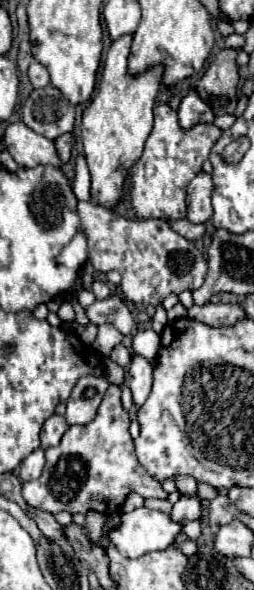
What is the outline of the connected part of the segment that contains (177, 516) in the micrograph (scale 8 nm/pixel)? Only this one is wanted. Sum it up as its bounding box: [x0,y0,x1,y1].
[171,497,201,523]

